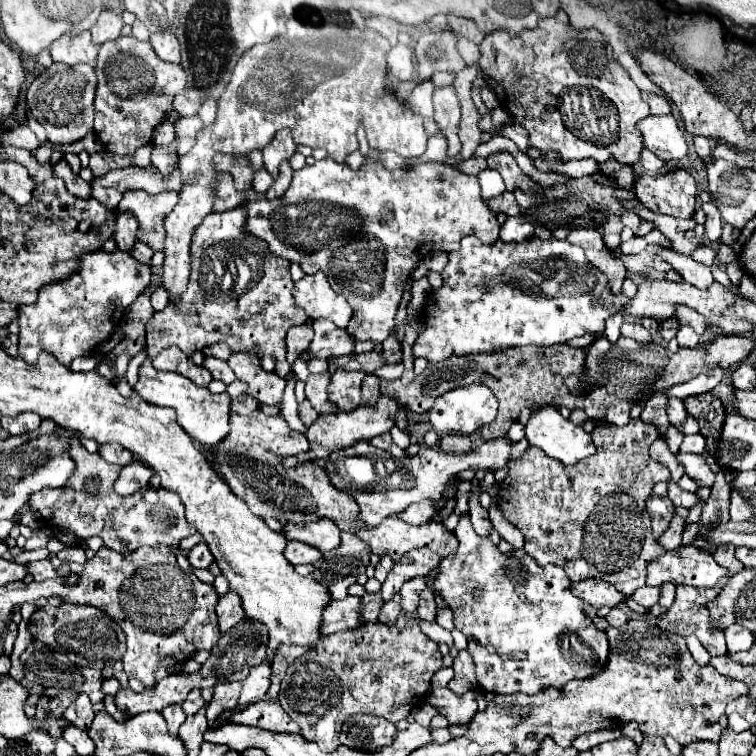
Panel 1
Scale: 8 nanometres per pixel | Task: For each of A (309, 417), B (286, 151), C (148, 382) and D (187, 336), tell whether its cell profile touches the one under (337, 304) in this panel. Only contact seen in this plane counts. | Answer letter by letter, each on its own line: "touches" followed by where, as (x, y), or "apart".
A: apart
B: apart
C: apart
D: touches (296, 302)

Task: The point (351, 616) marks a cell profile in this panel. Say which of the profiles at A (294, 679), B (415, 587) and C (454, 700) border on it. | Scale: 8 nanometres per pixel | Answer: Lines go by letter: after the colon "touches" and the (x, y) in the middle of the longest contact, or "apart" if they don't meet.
A: touches (343, 630)
B: apart
C: apart

